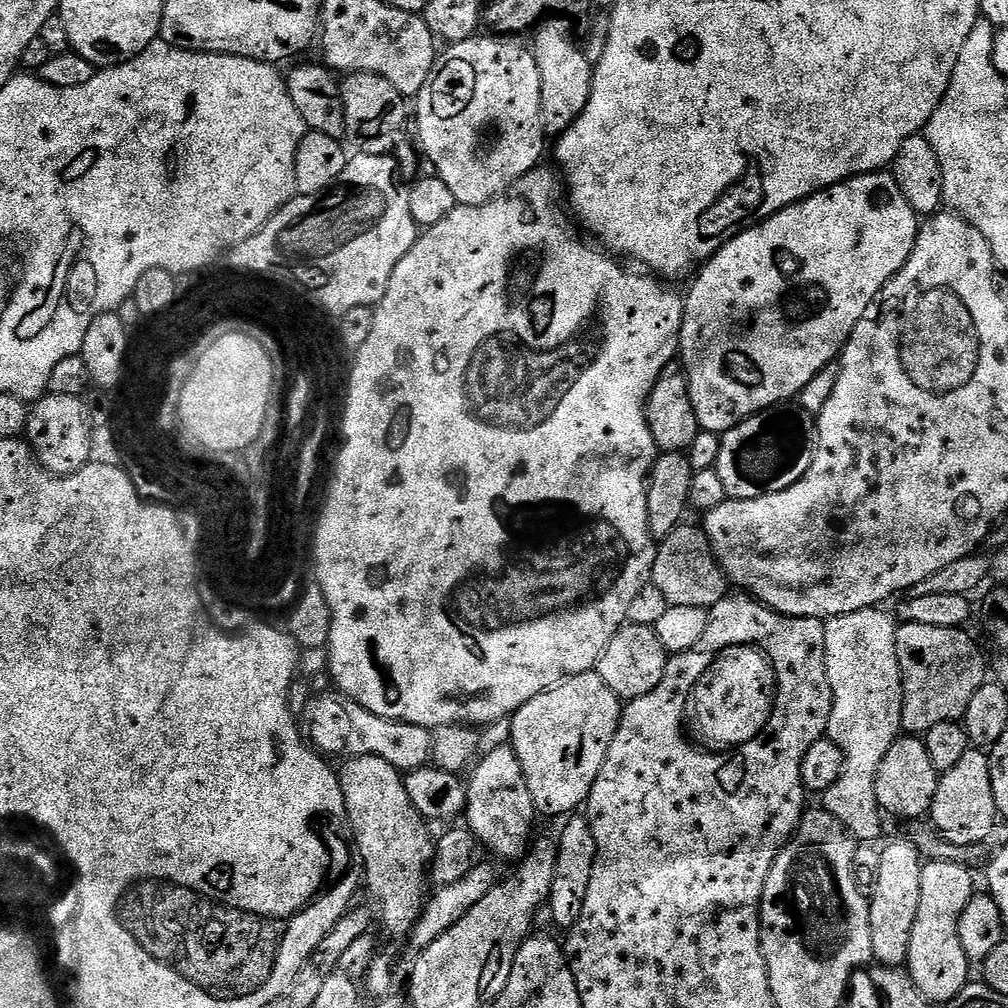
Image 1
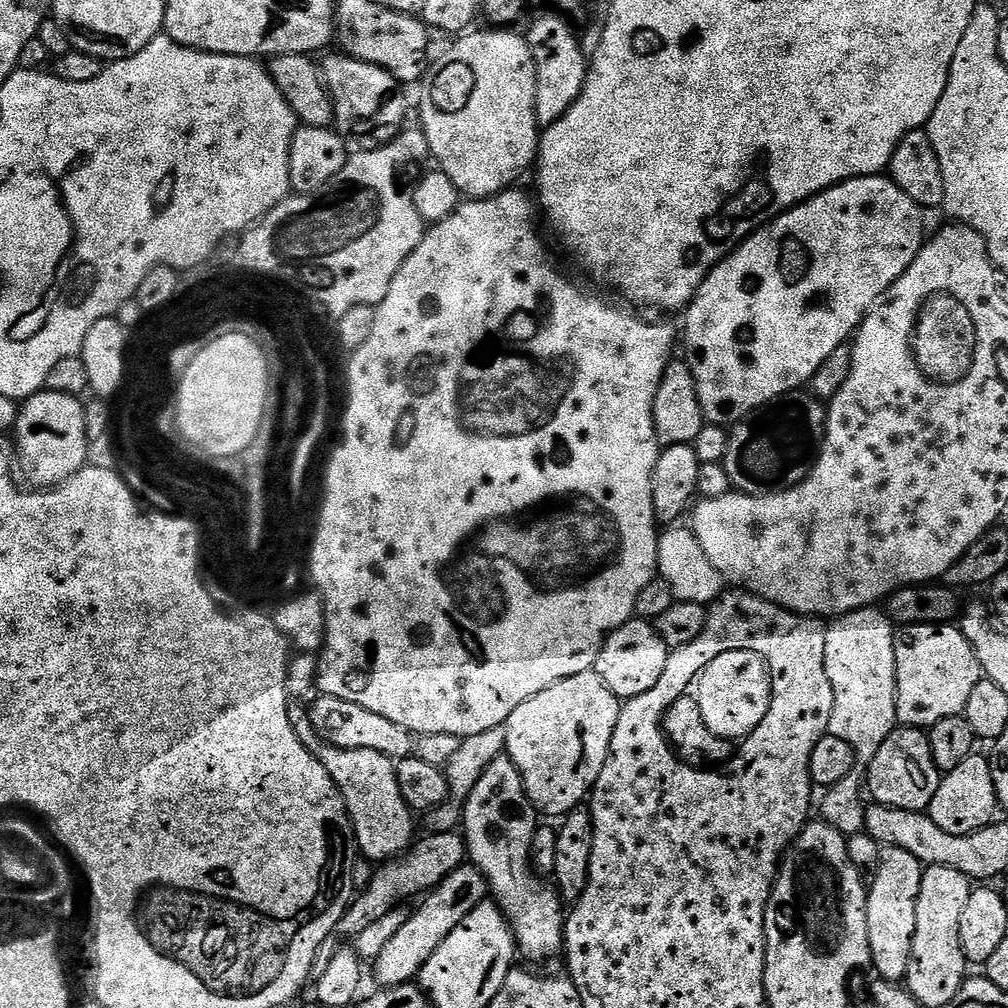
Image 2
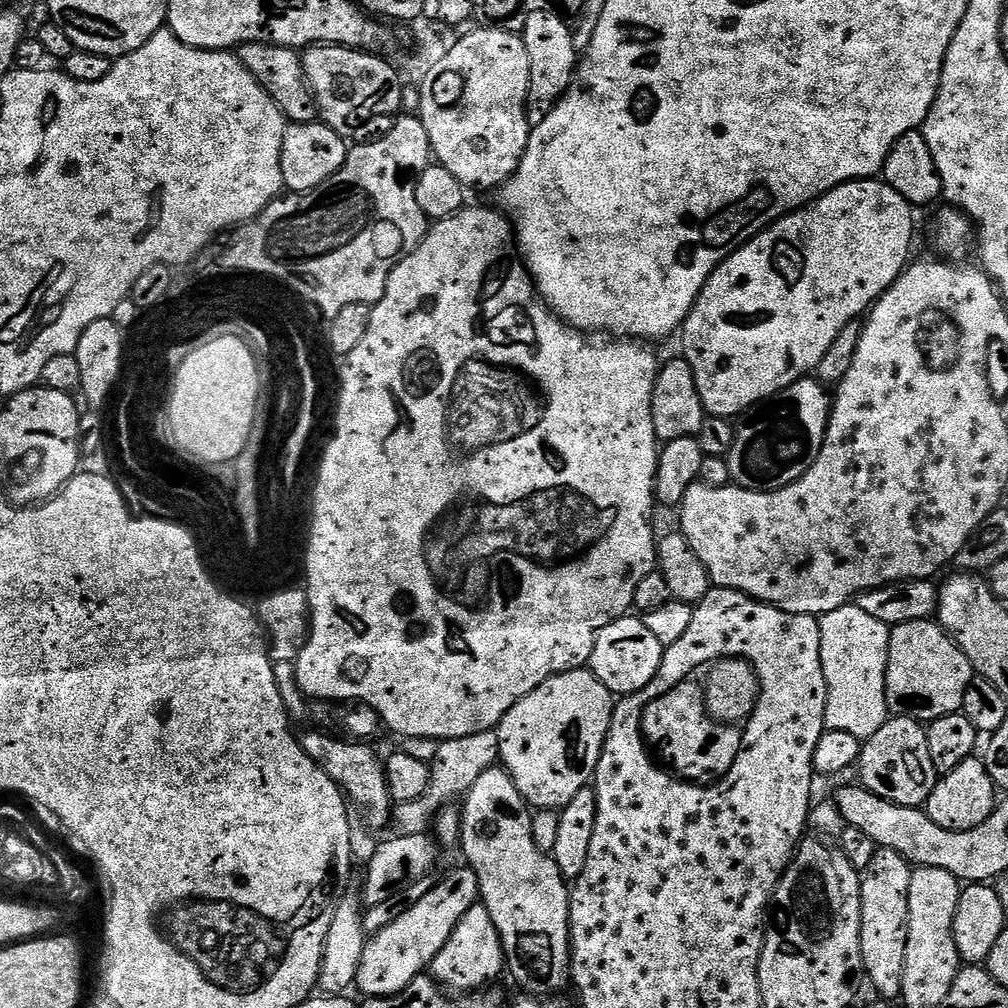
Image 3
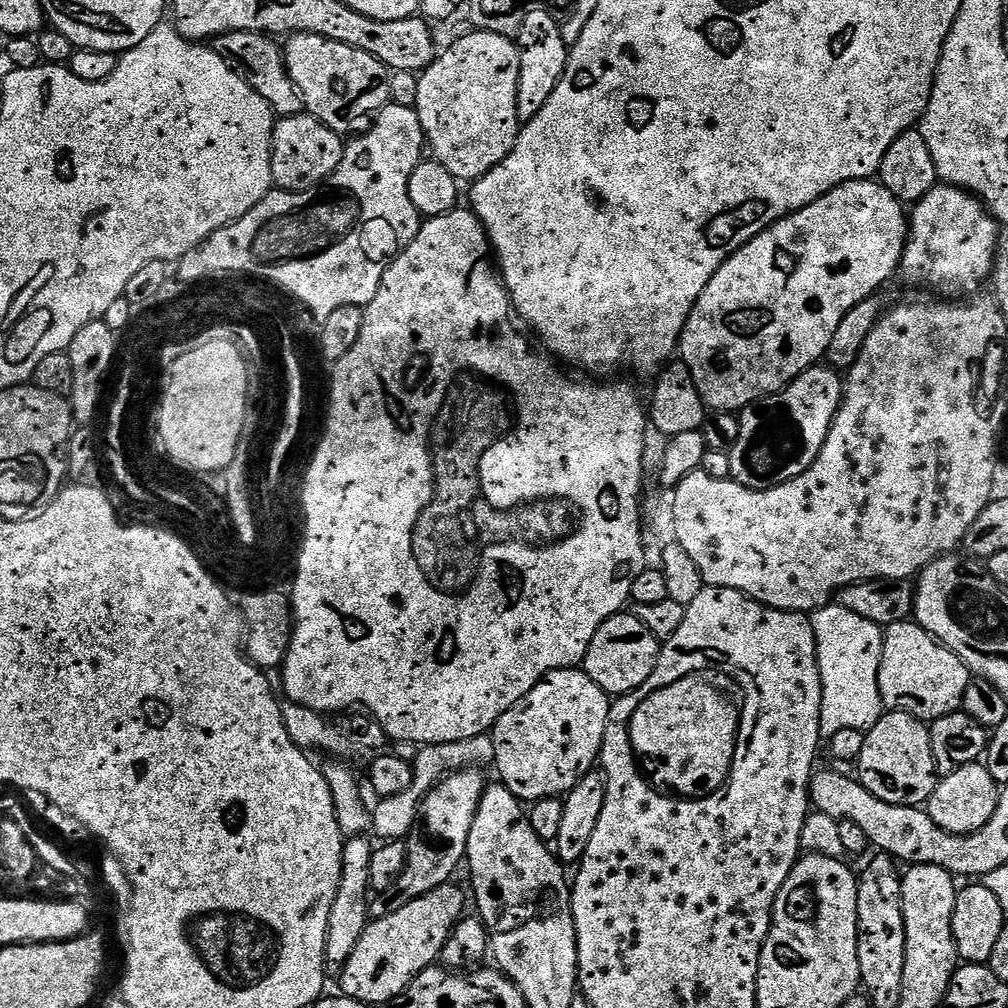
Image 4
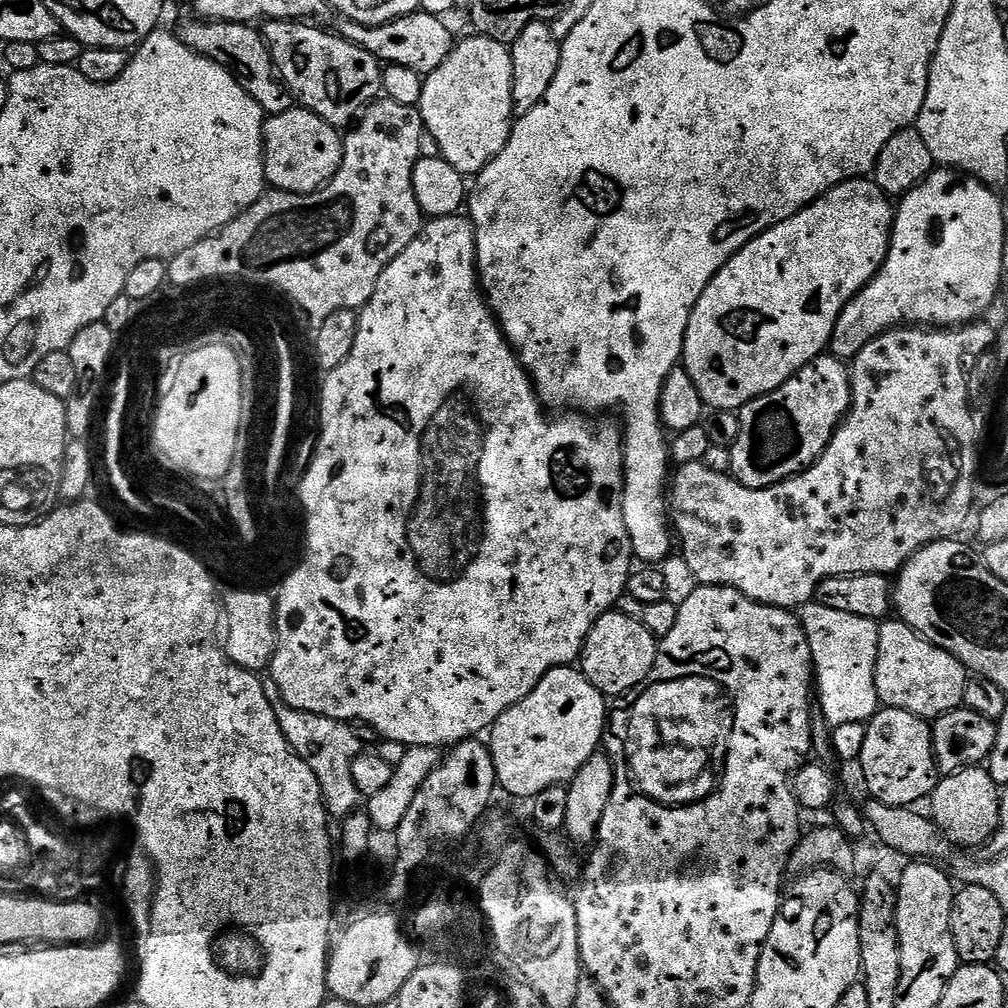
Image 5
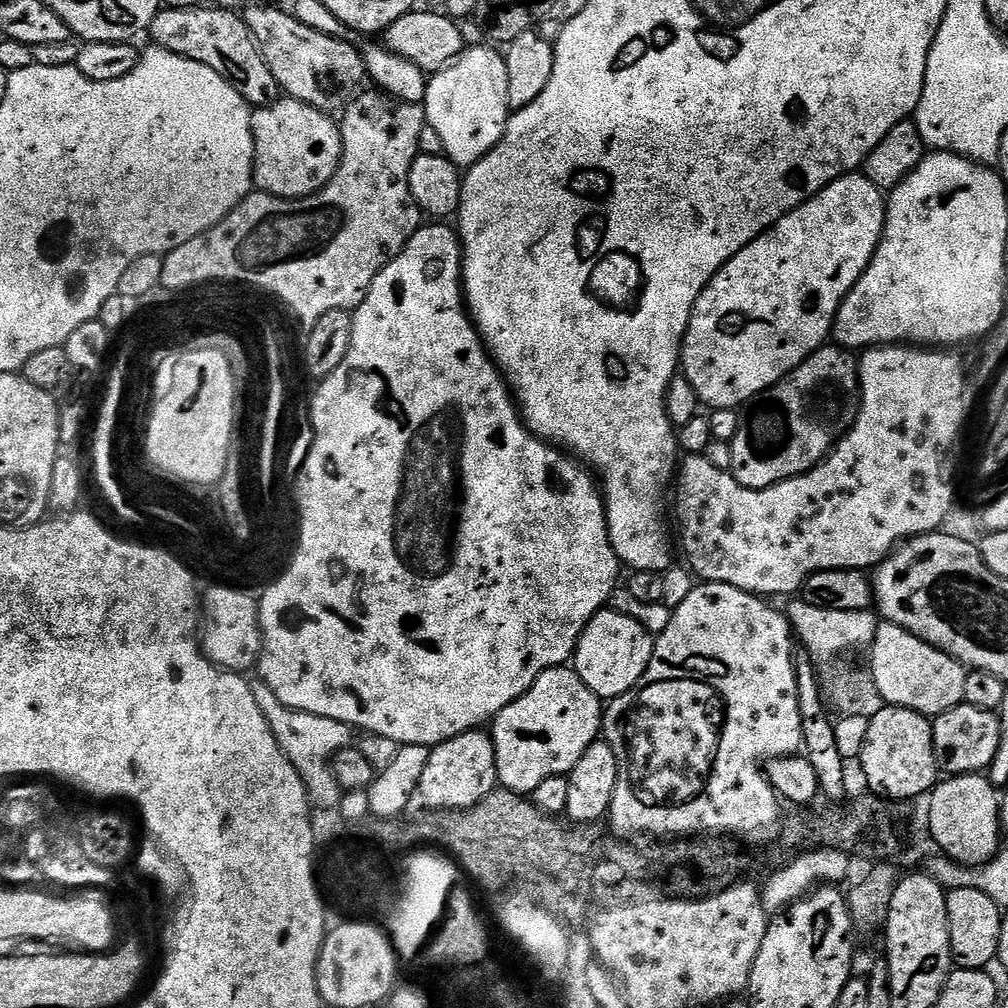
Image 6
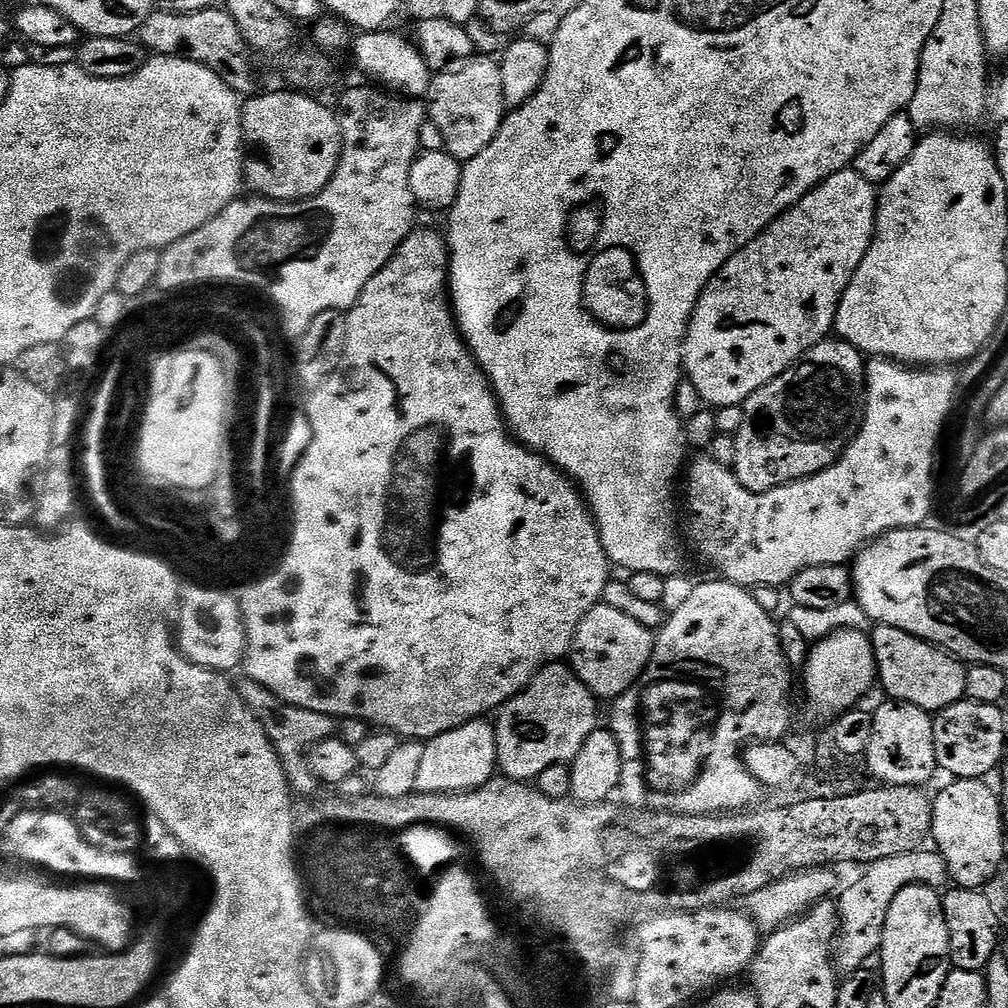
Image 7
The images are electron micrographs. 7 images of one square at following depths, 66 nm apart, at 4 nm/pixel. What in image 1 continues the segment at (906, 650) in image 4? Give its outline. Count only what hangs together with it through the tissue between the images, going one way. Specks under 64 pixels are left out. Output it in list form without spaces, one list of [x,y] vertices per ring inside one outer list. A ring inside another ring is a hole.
[[[901,623],[896,629],[896,649],[898,650],[898,666],[900,667],[900,681],[904,687],[904,709],[902,710],[902,728],[908,734],[923,734],[931,730],[933,726],[938,726],[941,722],[951,720],[963,721],[966,714],[966,706],[970,706],[970,698],[978,694],[978,690],[986,683],[984,676],[984,656],[980,653],[980,648],[967,636],[964,628],[943,628],[942,626],[922,626],[921,624]]]

